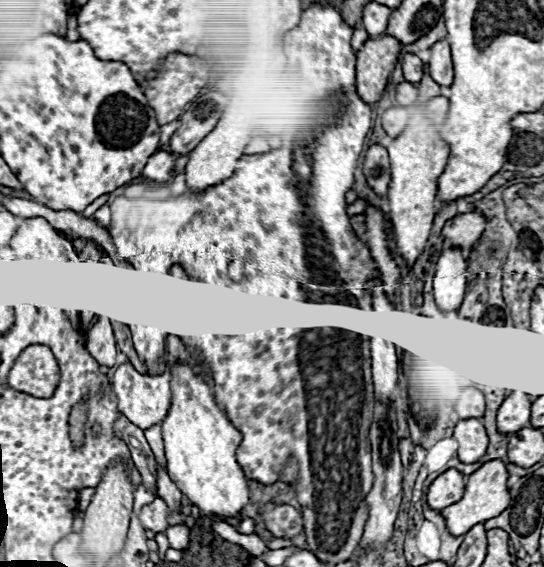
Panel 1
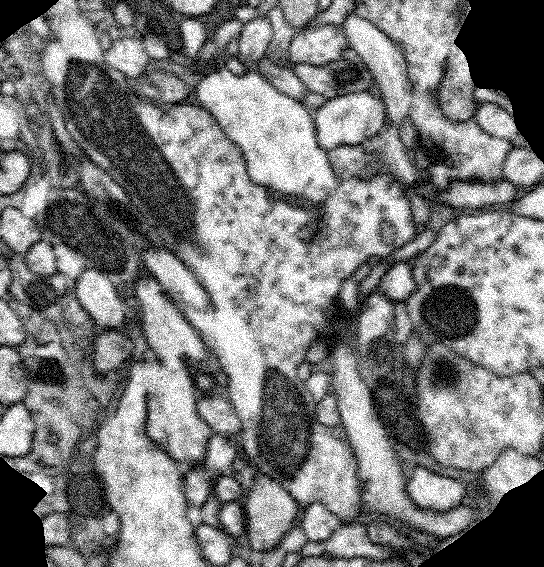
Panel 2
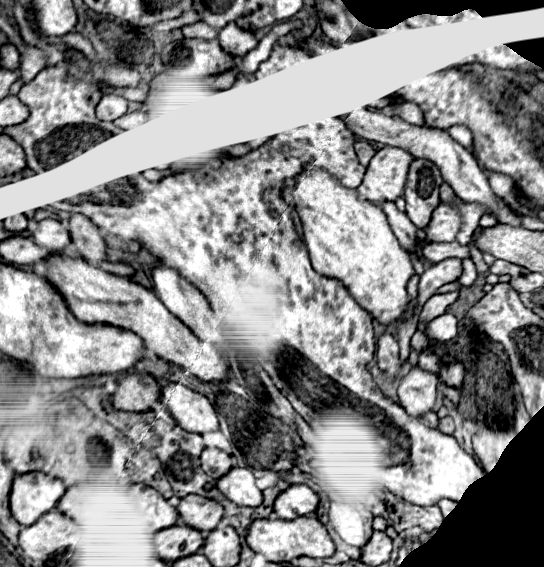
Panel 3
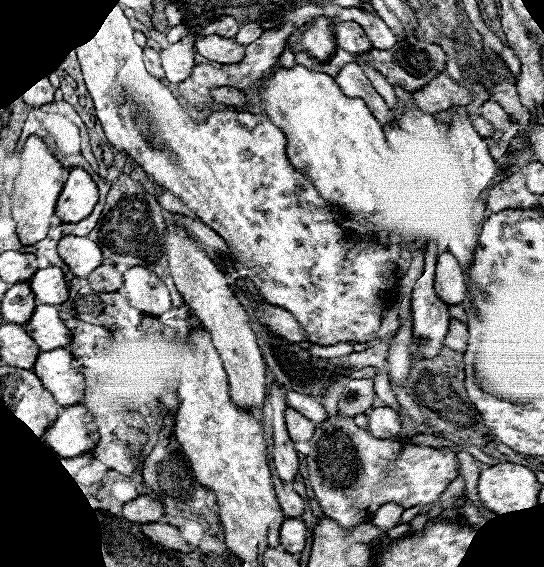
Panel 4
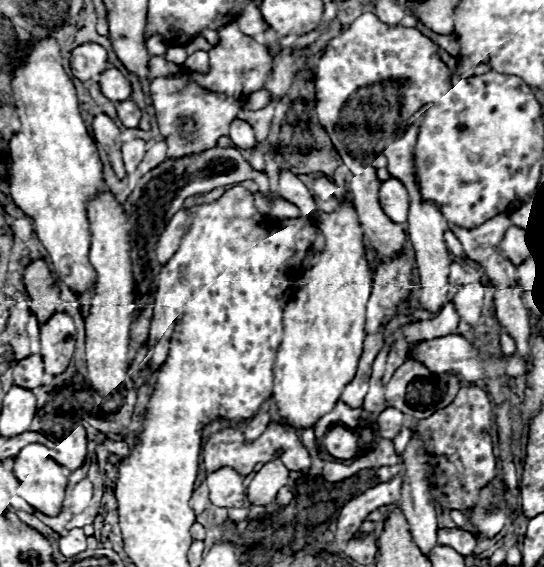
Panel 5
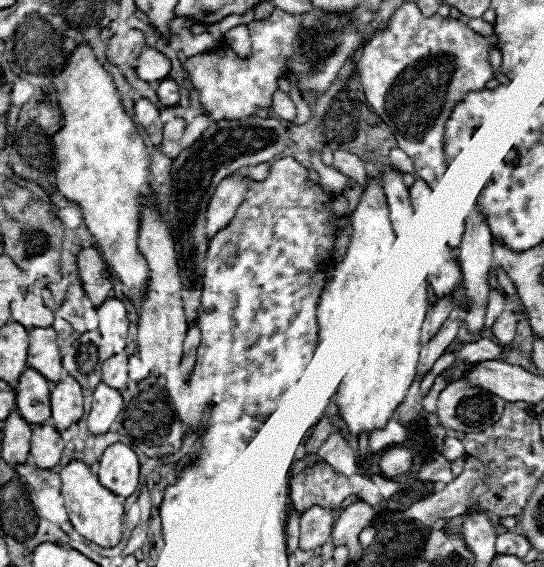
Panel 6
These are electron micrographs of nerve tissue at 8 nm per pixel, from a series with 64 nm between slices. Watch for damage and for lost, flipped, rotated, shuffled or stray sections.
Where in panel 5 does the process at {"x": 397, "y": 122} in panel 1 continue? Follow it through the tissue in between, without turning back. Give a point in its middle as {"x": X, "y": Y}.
{"x": 133, "y": 153}

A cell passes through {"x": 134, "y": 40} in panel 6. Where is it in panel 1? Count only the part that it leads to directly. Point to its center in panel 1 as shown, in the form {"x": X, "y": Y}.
{"x": 440, "y": 70}

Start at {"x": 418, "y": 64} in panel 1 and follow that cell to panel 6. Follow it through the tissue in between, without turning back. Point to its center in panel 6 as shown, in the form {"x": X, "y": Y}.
{"x": 151, "y": 66}

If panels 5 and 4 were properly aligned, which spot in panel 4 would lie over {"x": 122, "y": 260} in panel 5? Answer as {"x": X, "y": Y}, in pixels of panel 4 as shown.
{"x": 240, "y": 325}

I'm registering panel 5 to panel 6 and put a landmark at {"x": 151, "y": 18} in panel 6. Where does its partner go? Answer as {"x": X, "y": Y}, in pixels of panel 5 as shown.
{"x": 117, "y": 39}

